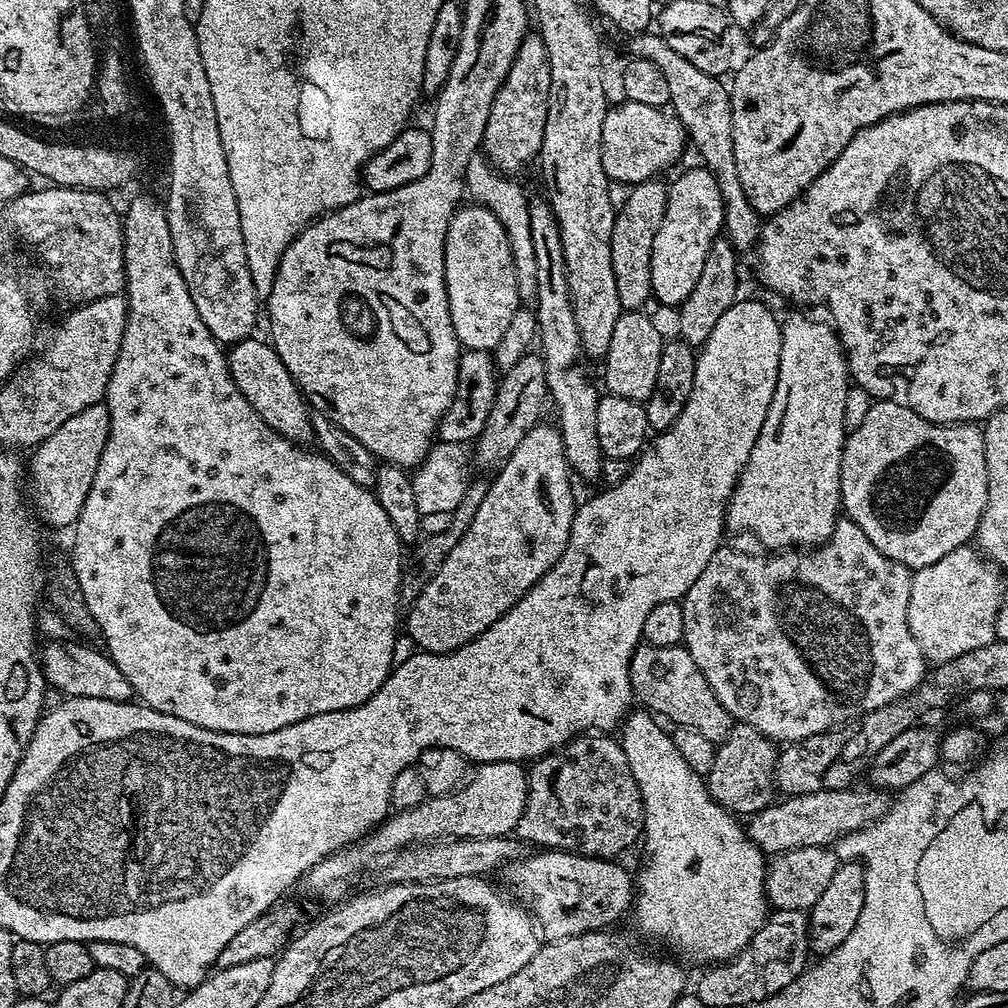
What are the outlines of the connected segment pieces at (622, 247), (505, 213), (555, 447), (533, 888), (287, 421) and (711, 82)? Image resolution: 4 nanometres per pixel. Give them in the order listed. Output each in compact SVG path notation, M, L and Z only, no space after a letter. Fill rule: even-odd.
M660 178L643 180L640 184L631 185L628 197L624 205L619 205L614 230L610 238L610 262L614 266L614 283L618 285L618 302L621 309L640 310L645 307L647 300L653 299L652 279L650 278L650 258L654 250L654 234L658 234L658 226L662 226L662 214L666 214L666 202L668 201L668 184L660 181Z
M483 153L472 155L464 175L466 192L473 196L477 205L483 206L502 222L502 230L506 230L510 242L510 254L514 262L514 282L521 302L532 302L536 299L538 290L538 273L536 259L534 258L534 245L530 239L530 206L528 205L529 193L524 193L524 188L519 184L519 179L493 168Z
M547 422L533 426L530 434L518 442L514 454L510 454L510 458L499 465L496 474L496 480L491 481L489 493L483 499L470 528L458 539L458 546L450 551L422 594L407 609L406 636L413 640L417 649L425 652L453 652L466 646L466 642L478 638L482 630L498 622L506 610L513 608L560 561L566 550L578 499L572 493L574 473L568 466L559 427L552 425L551 428Z
M540 850L536 854L525 855L515 865L514 871L524 891L523 899L534 913L545 941L599 932L615 925L612 923L622 919L627 912L629 915L634 904L634 876L622 865L616 864L620 862L559 850Z
M256 339L240 340L237 344L231 345L226 352L228 369L238 390L242 390L242 398L246 398L250 406L254 406L258 418L262 418L262 422L266 422L270 430L294 444L311 445L314 440L313 413L304 393L300 391L300 386L290 374L290 370L286 370L282 358L278 358L271 343L267 339Z
M636 34L631 37L628 48L633 57L654 62L666 82L670 82L670 108L680 125L686 130L687 139L700 155L699 163L714 174L722 193L725 237L737 253L748 253L760 238L762 218L750 206L742 182L738 177L738 166L734 163L734 134L732 133L732 98L723 79L702 74L698 66L686 62L682 54L668 48L668 43L659 34Z

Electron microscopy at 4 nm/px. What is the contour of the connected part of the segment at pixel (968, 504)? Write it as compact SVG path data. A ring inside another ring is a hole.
M876 400L866 410L866 419L862 426L851 429L847 433L842 458L840 459L840 502L842 512L847 519L852 520L858 526L862 526L862 532L886 558L894 562L902 562L902 566L913 570L922 566L930 566L930 562L938 562L950 550L963 548L976 535L976 527L980 525L982 510L986 510L986 494L988 493L988 471L986 470L986 450L984 449L983 431L975 423L971 424L935 424L902 406L898 402L889 400Z

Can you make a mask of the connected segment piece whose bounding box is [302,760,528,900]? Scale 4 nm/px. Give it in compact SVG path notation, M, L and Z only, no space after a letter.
M503 760L479 765L475 770L477 772L473 776L471 773L455 792L428 796L410 810L393 811L384 823L373 828L364 839L349 844L347 848L339 848L318 862L305 874L302 888L320 900L328 900L347 890L347 880L362 875L371 864L379 865L401 848L411 848L425 842L494 838L515 833L518 818L522 818L522 810L526 810L528 797L528 773L525 765L514 760Z

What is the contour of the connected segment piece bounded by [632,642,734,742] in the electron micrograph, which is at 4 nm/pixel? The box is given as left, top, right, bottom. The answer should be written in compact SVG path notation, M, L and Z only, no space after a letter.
M641 642L636 647L632 656L632 694L657 717L673 720L671 723L681 728L699 730L703 736L717 742L728 737L734 723L731 714L718 702L714 690L710 690L710 682L706 682L694 658L690 658L688 649L679 644L654 646Z

